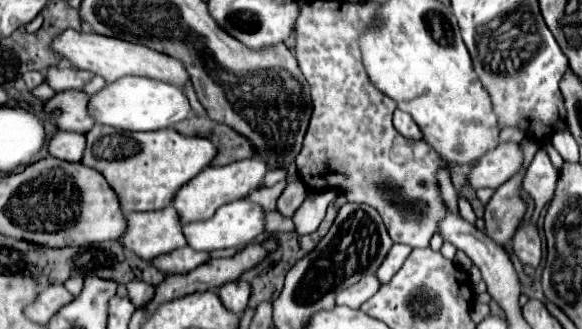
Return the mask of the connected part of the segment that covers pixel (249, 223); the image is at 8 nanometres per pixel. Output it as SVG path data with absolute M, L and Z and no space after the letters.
M247 198L223 204L207 220L195 220L195 222L185 224L185 238L189 240L189 246L195 250L205 250L205 252L219 250L219 248L241 250L241 248L253 244L261 234L265 234L265 210Z

